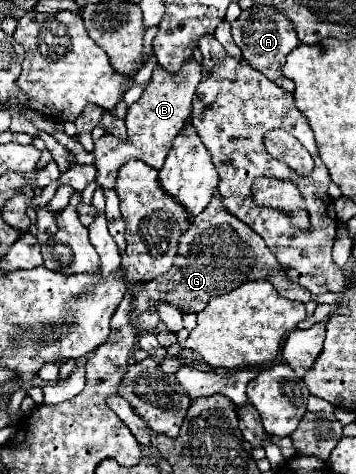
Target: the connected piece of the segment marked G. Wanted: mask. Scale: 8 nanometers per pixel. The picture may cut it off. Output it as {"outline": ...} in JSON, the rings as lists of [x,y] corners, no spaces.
{"outline":[[[214,198],[214,208],[204,210],[200,218],[194,218],[194,224],[190,226],[190,230],[180,238],[178,256],[172,268],[166,274],[146,282],[136,290],[134,326],[138,326],[140,330],[156,328],[158,316],[152,310],[154,300],[168,300],[174,306],[178,306],[182,312],[200,312],[210,302],[210,298],[226,294],[250,280],[268,280],[284,298],[290,298],[290,300],[298,300],[298,302],[314,300],[308,290],[302,290],[302,286],[294,286],[290,278],[282,280],[282,276],[284,276],[282,266],[278,266],[278,260],[274,258],[274,254],[270,254],[262,238],[254,234],[254,230],[250,230],[238,218],[234,218],[232,214],[226,214],[222,208],[222,202]]]}

